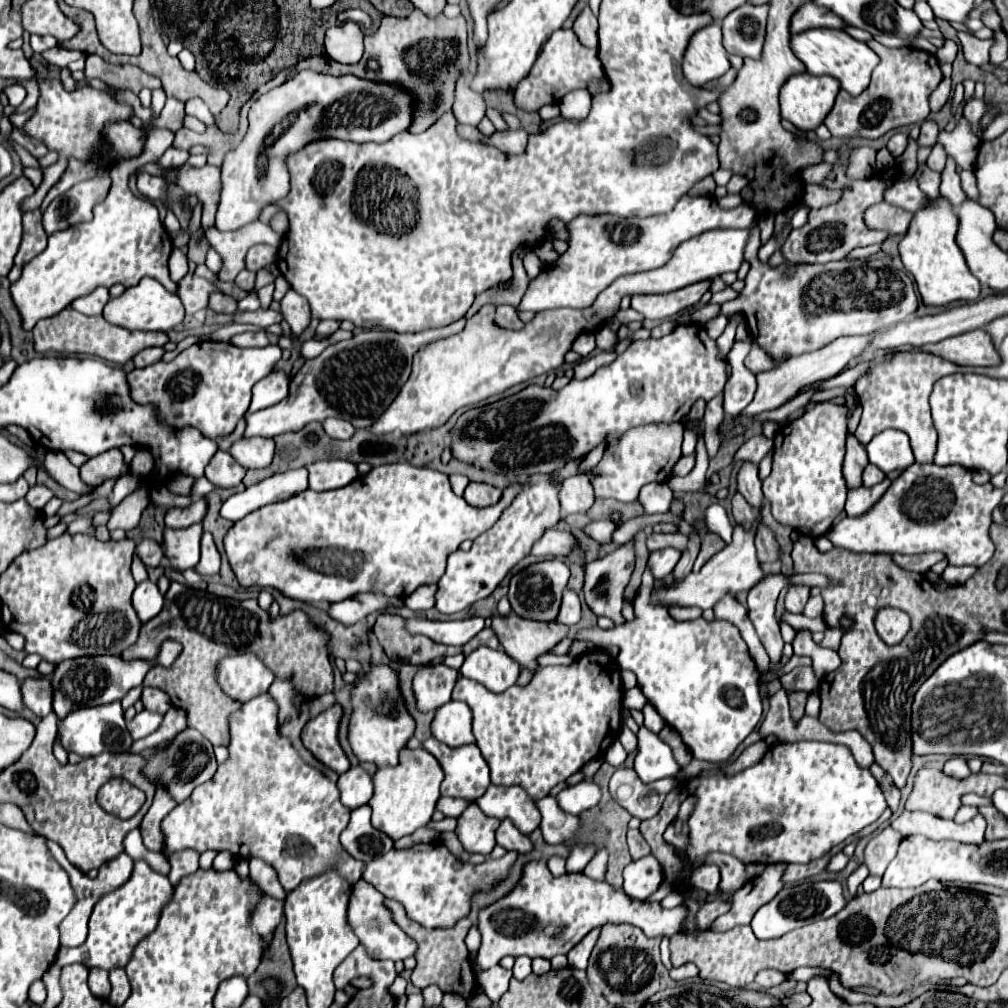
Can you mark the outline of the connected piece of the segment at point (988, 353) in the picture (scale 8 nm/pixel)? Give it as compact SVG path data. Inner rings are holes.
M975 329L975 331L967 331L963 335L955 335L949 339L943 339L941 343L933 343L933 345L923 345L921 351L937 355L941 359L947 359L951 363L957 365L995 365L999 363L999 355L989 339L989 335L985 333L985 329Z

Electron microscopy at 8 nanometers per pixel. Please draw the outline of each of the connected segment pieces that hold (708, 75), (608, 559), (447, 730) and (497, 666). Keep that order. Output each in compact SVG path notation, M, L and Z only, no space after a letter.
M711 23L709 27L699 29L685 51L683 57L683 75L685 79L699 87L707 81L719 79L729 69L729 59L725 53L725 47L721 45L721 31L719 23Z
M633 543L623 545L621 549L605 555L603 559L595 559L585 565L585 583L583 583L583 593L585 593L585 603L591 607L595 615L605 615L615 621L615 625L623 625L625 619L621 615L623 607L623 591L625 585L631 577L635 565L635 555L633 555Z
M461 701L445 703L435 711L431 721L431 735L449 747L475 743L471 731L471 709Z
M477 647L465 657L465 663L461 665L459 673L463 677L479 681L489 691L501 693L517 683L519 669L519 663L511 659L503 649Z

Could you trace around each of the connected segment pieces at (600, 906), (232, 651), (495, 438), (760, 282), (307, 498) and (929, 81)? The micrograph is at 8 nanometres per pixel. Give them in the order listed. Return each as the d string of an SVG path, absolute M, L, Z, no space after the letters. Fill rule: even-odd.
M543 861L523 865L523 877L517 887L499 901L479 909L481 947L477 951L475 969L483 971L499 963L505 955L527 955L531 959L567 953L591 929L607 923L629 923L639 927L647 937L671 937L683 931L687 905L663 909L659 901L637 901L625 891L613 889L605 881L593 881L583 873L565 873L553 877Z
M171 581L169 591L165 593L163 611L141 627L137 643L127 647L121 657L153 659L159 653L163 639L183 643L183 653L173 667L151 669L145 677L145 685L163 689L171 697L173 707L187 713L187 727L199 729L212 745L223 745L223 741L225 747L229 745L229 715L241 707L241 701L229 699L215 681L217 663L225 655L257 655L265 667L273 671L275 679L295 683L295 705L313 699L315 695L319 697L333 691L333 667L329 663L327 633L315 629L303 611L293 611L271 621L267 611L263 611L255 599L225 599Z
M689 323L675 327L669 335L661 339L647 339L631 343L617 359L595 371L585 381L571 381L561 391L553 391L551 387L529 385L517 395L501 399L497 403L469 409L465 411L445 443L451 451L451 457L469 465L477 465L483 471L491 471L497 475L505 475L509 481L515 477L529 475L545 475L557 471L567 463L567 459L577 459L587 455L603 437L613 443L623 431L643 425L643 423L659 423L659 421L681 421L681 417L691 409L691 405L701 397L711 401L725 387L725 365L727 361L719 355L719 349L713 339L707 337L705 329Z
M753 225L753 227L751 227L751 233L749 233L749 239L747 239L747 245L745 245L745 257L747 257L747 261L751 261L751 271L749 271L749 275L747 275L747 287L741 291L741 297L737 297L735 301L723 303L723 305L721 305L721 311L723 311L723 315L727 315L727 311L741 311L741 313L745 315L749 333L753 335L753 341L755 341L763 351L767 351L767 355L769 355L771 359L789 359L789 355L795 357L795 355L801 355L801 353L809 353L809 351L815 351L815 349L825 347L827 343L831 343L833 339L843 337L843 335L869 335L869 333L873 333L873 331L877 331L877 329L893 327L893 325L897 325L899 321L903 321L903 319L907 319L909 315L913 315L913 313L917 311L917 307L919 307L919 299L917 299L917 295L915 295L915 289L913 289L913 285L911 285L909 275L907 275L905 271L895 271L895 275L893 275L891 269L887 269L887 267L883 265L883 261L867 259L867 261L831 261L831 263L825 263L825 265L799 265L797 271L793 273L793 277L789 279L789 277L783 277L783 269L787 269L789 263L783 263L783 265L775 267L775 269L769 267L767 263L759 263L759 259L757 259L759 245L761 245L761 243L759 243L759 225Z
M393 463L393 465L381 465L381 467L375 467L373 471L369 471L365 477L357 477L353 483L349 483L347 487L343 489L333 489L333 491L303 491L301 495L293 495L285 501L279 501L279 503L271 503L271 505L265 505L257 511L253 511L251 515L245 515L245 519L239 519L231 529L229 533L225 535L225 553L227 553L227 559L231 563L231 569L237 577L237 581L243 585L243 587L251 587L251 585L259 585L259 587L275 587L275 589L281 589L287 597L291 599L297 599L297 601L327 601L327 603L335 603L335 601L343 601L343 599L349 599L353 595L357 595L359 591L381 591L389 597L399 597L399 599L405 599L409 597L417 587L421 585L431 585L431 583L437 583L445 571L445 563L447 563L447 557L451 553L457 551L457 547L465 541L465 539L477 539L481 533L485 533L487 529L493 527L493 523L499 519L499 515L503 513L503 509L525 489L523 483L511 483L509 487L503 489L503 495L499 499L499 503L495 505L489 505L489 507L471 507L469 503L465 503L463 497L457 497L449 485L449 477L445 473L439 473L439 471L433 471L433 469L425 469L425 467L415 467L411 463Z
M875 39L867 41L867 45L879 55L879 65L873 71L869 87L861 95L851 97L847 91L843 89L839 91L837 101L825 119L825 125L833 137L879 139L891 129L921 123L931 113L929 95L935 91L935 87L943 79L937 57L919 49L911 49L911 47L891 49L891 47L881 45Z

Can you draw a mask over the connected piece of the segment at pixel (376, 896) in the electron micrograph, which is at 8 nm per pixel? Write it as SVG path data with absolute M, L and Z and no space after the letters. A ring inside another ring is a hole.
M359 879L351 889L351 897L347 905L347 923L351 925L353 933L359 937L359 943L365 947L367 955L373 959L399 961L405 957L413 957L415 953L415 941L407 937L403 929L399 929L399 925L391 917L391 911L385 907L385 897L379 891L375 891L375 887L371 887L371 883L367 883L365 879Z

